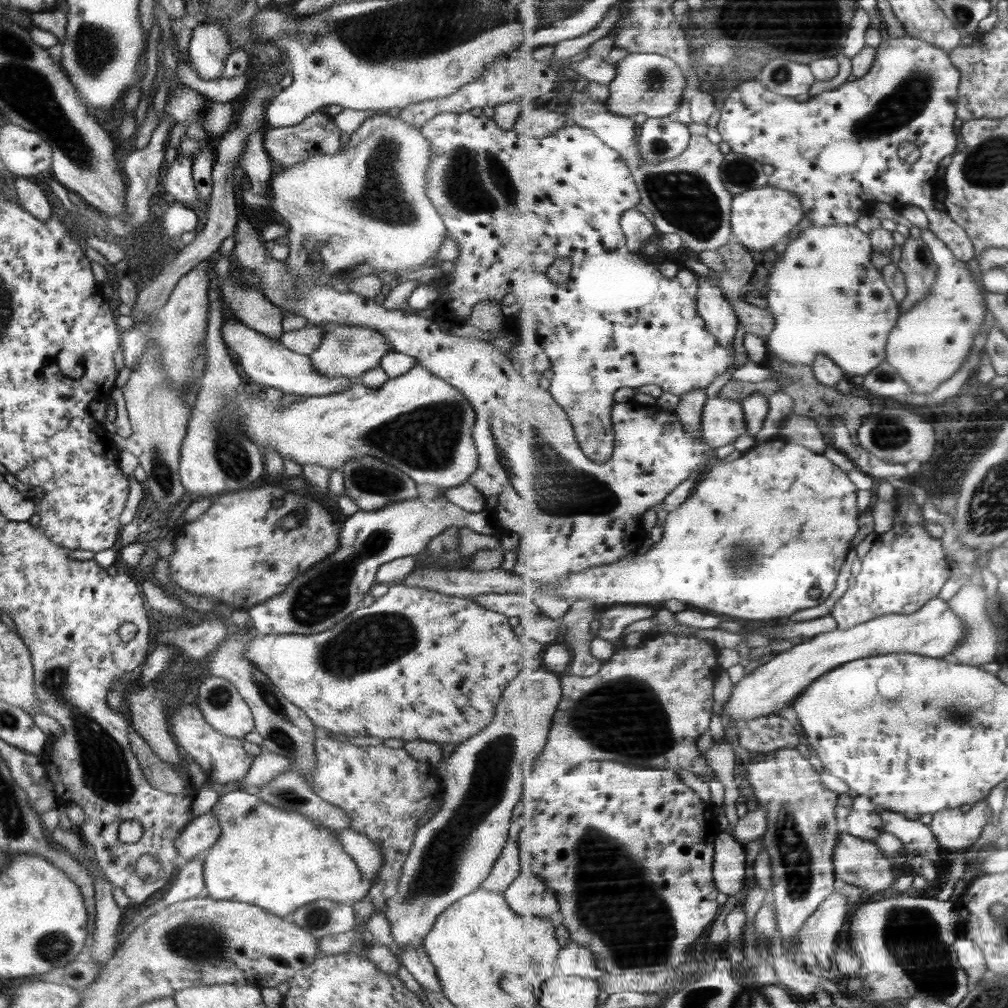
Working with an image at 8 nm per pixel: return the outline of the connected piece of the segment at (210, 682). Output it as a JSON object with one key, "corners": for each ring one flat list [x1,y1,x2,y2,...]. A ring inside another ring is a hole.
{"corners":[[210,675,198,686,197,706,202,712,204,720,220,734,230,738,244,739,249,732,254,731,254,718,250,707,236,691,236,688,228,681]]}

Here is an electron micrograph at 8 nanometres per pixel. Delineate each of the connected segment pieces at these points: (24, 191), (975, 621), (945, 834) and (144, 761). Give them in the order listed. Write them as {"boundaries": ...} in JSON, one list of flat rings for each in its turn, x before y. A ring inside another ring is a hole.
{"boundaries":[[[18,176,14,184,17,204,35,217,35,220,49,222,52,218,56,218,44,192,38,188,34,180]],[[968,582,949,603,967,622,970,629,964,645,954,650,952,655,958,656,958,660,964,660,964,664,976,664,976,666,997,661,998,636,986,612,988,594,984,584,979,586]],[[982,800,968,812,961,807,937,812,930,825,946,851,962,852,975,849,992,815,988,800]],[[130,724,128,727,128,740,134,756,136,756,144,778,158,790,168,794,180,794,186,790,184,778,180,778,170,764,160,760,159,756,148,746,146,740,138,733,138,729]]]}

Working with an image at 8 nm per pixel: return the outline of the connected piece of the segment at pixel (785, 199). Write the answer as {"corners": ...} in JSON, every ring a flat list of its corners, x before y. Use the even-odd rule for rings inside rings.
{"corners":[[770,184,735,195,733,204,733,232,737,242,750,250,772,249,780,240,789,237,792,230,804,220,805,209,798,193,774,187]]}

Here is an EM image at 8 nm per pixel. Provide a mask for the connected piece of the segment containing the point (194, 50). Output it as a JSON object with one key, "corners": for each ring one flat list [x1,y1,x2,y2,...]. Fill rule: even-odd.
{"corners":[[198,23,188,32,186,42,191,68,196,75,200,79,220,79,231,53,224,30,218,24]]}

